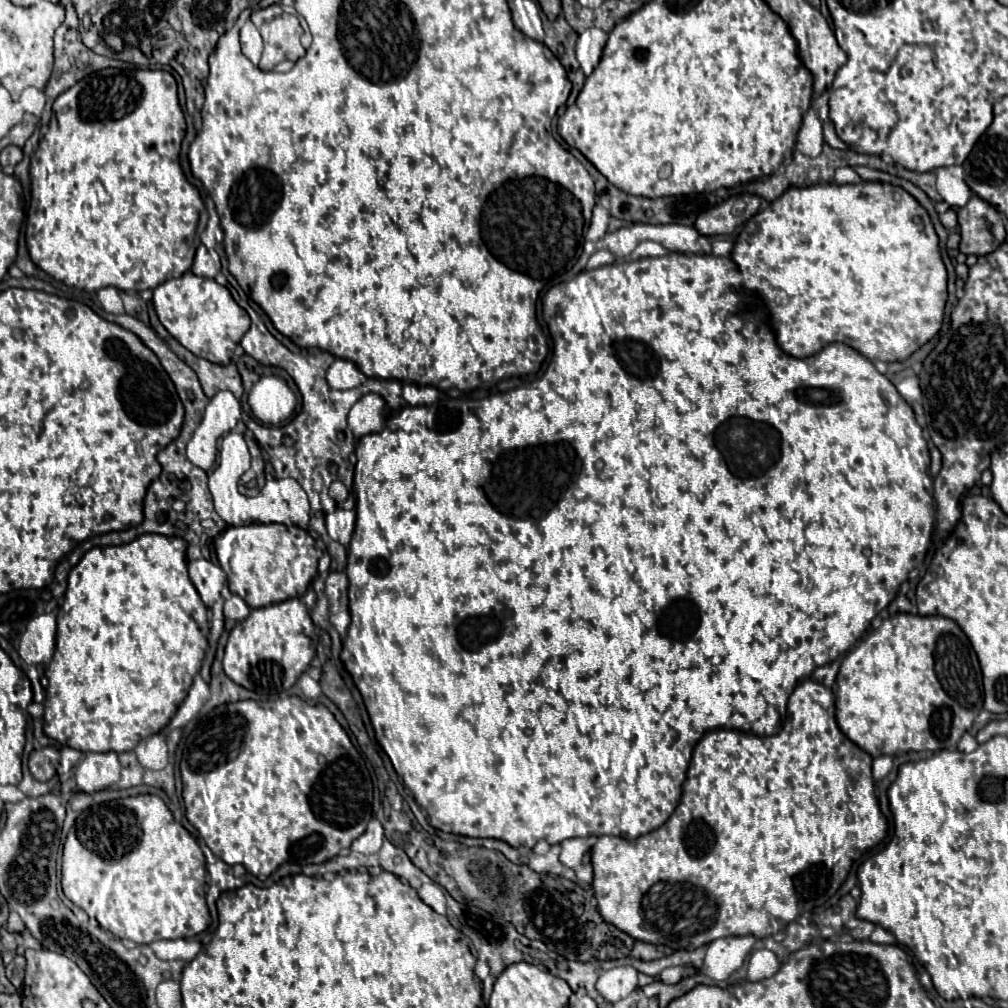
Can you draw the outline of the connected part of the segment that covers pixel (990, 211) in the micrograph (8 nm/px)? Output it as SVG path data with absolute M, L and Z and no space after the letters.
M972 196L972 200L958 210L960 224L960 252L974 256L988 256L1004 240L1006 230L1000 214L982 198Z

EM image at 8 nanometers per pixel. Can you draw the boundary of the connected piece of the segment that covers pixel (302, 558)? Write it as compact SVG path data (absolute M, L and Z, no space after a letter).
M277 523L230 526L216 538L216 556L226 572L230 592L238 594L250 608L262 608L304 596L308 584L318 572L314 538L297 526Z

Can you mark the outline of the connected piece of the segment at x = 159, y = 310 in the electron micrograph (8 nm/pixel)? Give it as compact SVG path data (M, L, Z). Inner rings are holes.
M192 272L160 284L153 290L152 302L162 326L184 348L188 348L198 358L210 360L220 366L232 362L232 354L240 344L240 338L250 328L250 316L236 304L226 286L220 286L210 278L194 276Z

